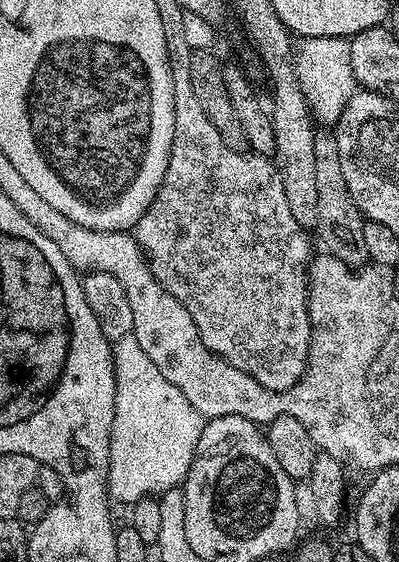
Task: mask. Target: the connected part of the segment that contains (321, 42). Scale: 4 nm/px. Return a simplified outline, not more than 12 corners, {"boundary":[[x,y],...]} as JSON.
{"boundary":[[342,36],[295,45],[298,82],[313,117],[335,125],[358,91]]}

